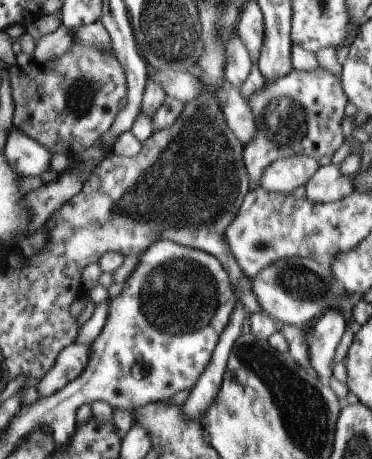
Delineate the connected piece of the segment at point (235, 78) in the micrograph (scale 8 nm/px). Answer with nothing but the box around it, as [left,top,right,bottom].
[225,36,254,89]

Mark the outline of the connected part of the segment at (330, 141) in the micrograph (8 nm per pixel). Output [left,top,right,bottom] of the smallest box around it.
[244,67,348,187]

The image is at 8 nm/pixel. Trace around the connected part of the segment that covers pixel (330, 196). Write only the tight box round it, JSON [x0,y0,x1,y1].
[305,163,355,203]

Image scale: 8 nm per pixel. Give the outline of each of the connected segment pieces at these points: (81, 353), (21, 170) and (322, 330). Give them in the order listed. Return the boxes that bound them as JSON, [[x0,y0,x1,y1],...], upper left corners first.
[[38,343,92,398],[4,128,53,177],[308,309,345,379]]

